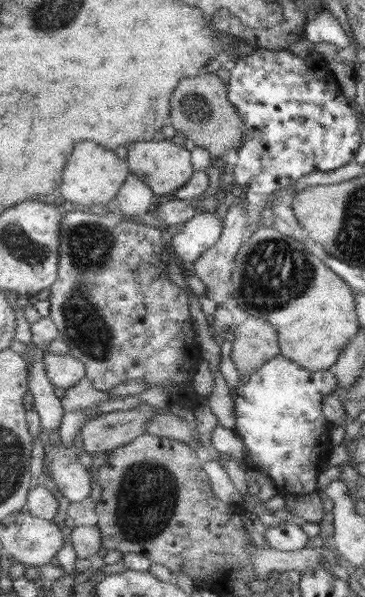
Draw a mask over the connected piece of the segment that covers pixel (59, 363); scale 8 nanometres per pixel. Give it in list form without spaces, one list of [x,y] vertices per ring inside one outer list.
[[[48,351],[44,355],[44,361],[47,363],[47,374],[50,381],[56,387],[63,387],[69,390],[78,385],[88,376],[88,369],[79,359],[73,358],[71,354],[63,356]]]

